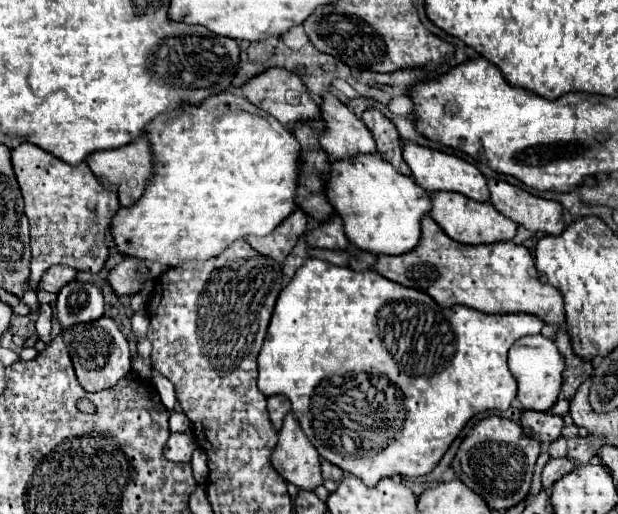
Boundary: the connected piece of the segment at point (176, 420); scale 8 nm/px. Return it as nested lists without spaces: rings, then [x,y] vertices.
[[[172,410],[169,418],[169,429],[172,433],[185,433],[192,429],[192,424],[183,412]]]

